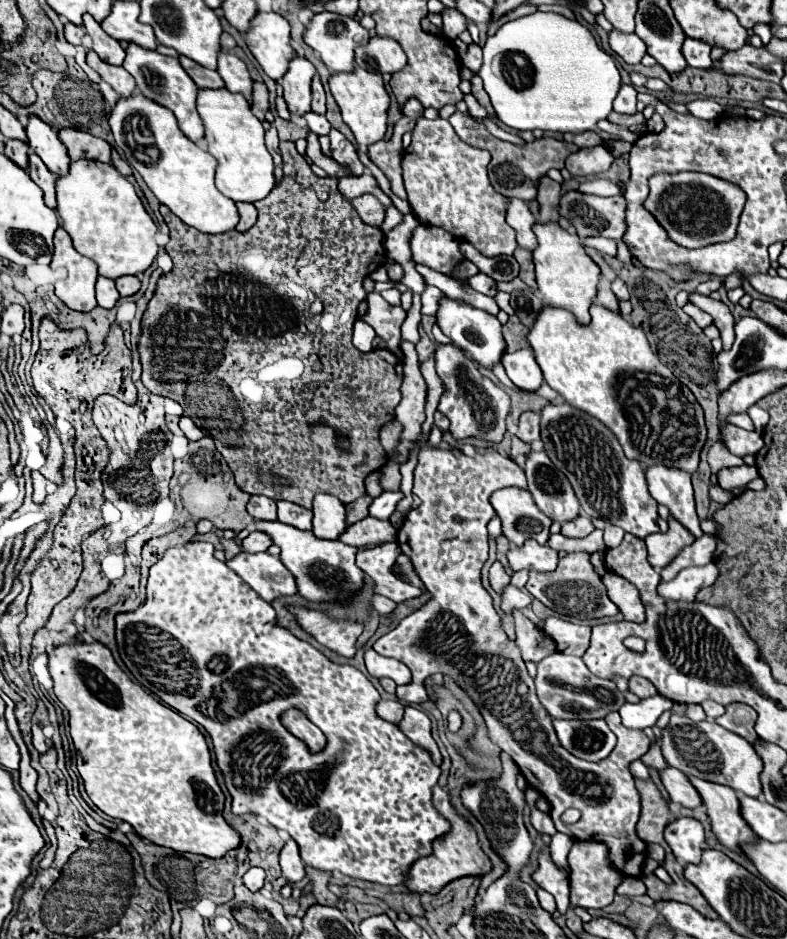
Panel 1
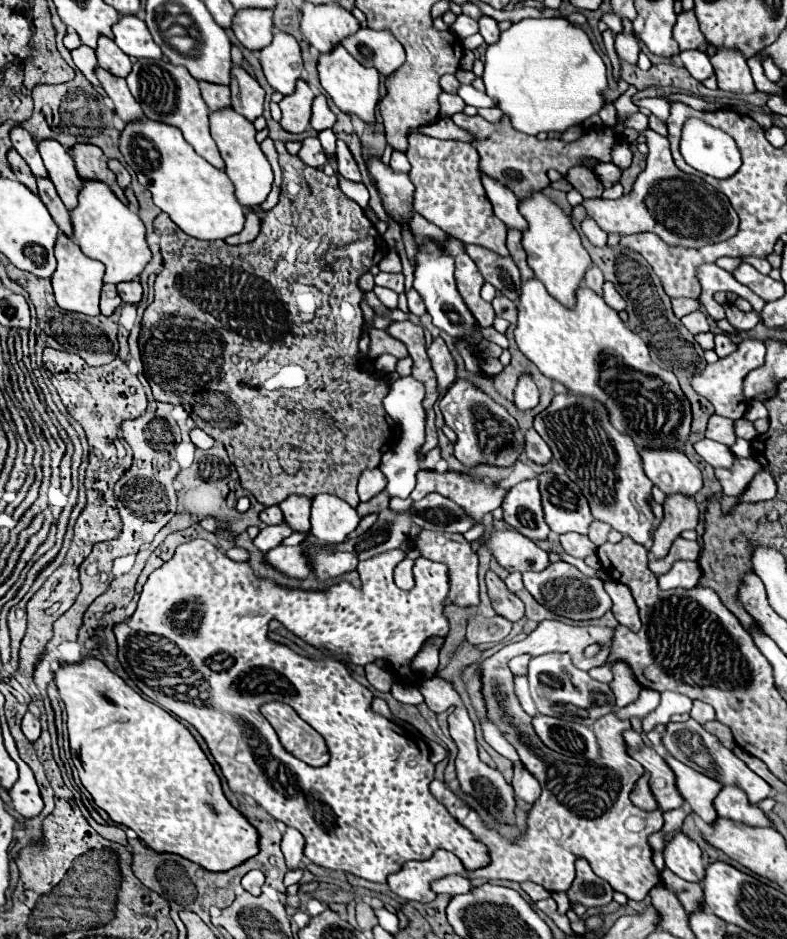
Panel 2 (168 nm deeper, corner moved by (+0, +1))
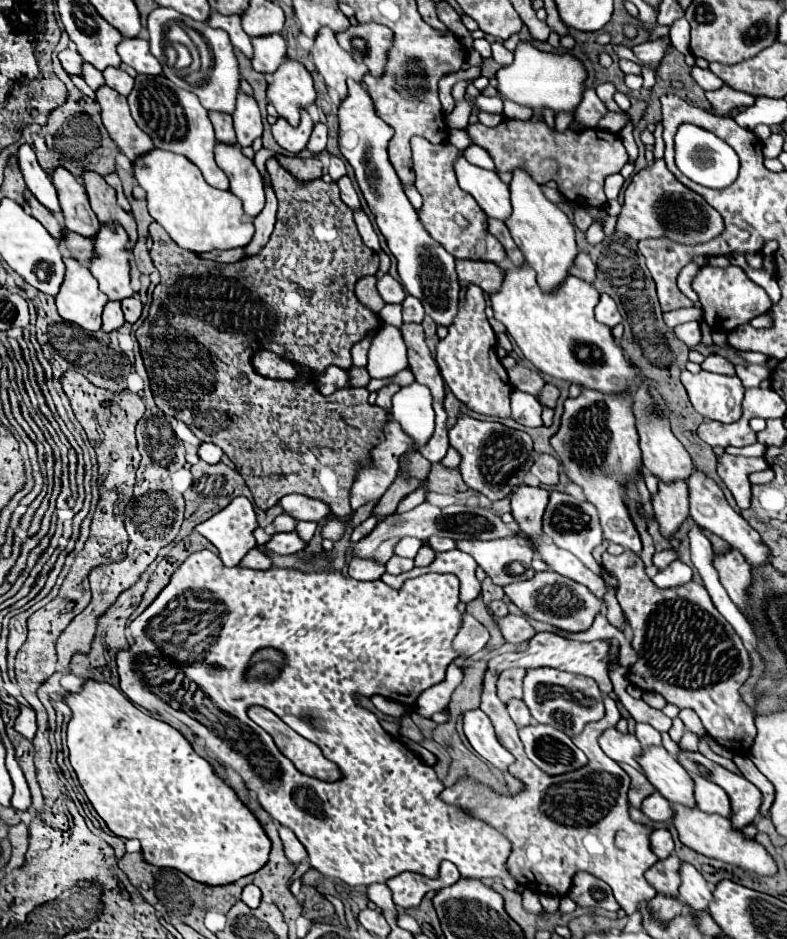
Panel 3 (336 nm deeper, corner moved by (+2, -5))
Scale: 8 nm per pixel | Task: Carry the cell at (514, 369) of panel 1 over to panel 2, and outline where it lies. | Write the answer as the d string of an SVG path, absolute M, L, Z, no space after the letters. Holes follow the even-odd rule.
M522 375L518 379L518 385L514 389L514 405L520 411L528 411L538 405L538 387L534 385L530 375Z

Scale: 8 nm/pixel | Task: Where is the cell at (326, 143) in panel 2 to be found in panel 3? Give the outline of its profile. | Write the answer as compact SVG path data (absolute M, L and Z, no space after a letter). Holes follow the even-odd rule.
M328 155L328 157L330 157L328 173L330 173L332 181L338 181L338 179L346 173L346 167L344 167L344 163L342 163L342 159L340 159L340 157L336 157L336 155Z

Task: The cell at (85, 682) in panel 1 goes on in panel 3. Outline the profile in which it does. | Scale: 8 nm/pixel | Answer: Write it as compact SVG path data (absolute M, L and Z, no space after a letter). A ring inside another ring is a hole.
M86 681L82 685L82 691L80 693L68 693L64 697L64 703L70 707L72 711L72 719L68 723L68 749L70 749L70 763L78 775L78 781L86 793L86 797L90 799L92 807L96 809L96 813L106 821L108 829L118 835L118 837L124 837L124 839L138 839L142 843L142 853L144 853L144 859L150 863L150 865L156 865L156 867L172 867L172 869L178 869L182 873L186 873L188 877L192 877L194 881L200 881L200 883L206 883L206 885L226 885L226 883L232 883L244 875L250 875L254 871L258 871L266 861L268 861L268 853L270 853L270 839L266 837L264 829L260 827L258 819L250 813L250 809L236 797L236 793L218 777L214 775L210 763L206 759L202 759L200 755L194 753L194 749L190 747L190 743L182 737L180 731L176 731L174 727L170 727L168 723L140 711L120 689L112 687L110 683L100 683L100 681Z

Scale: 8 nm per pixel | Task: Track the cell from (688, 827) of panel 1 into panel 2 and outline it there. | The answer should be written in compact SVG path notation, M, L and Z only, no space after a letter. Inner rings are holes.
M678 833L664 849L666 867L676 873L680 879L690 883L700 883L704 879L706 865L702 863L700 847L688 839L684 833Z

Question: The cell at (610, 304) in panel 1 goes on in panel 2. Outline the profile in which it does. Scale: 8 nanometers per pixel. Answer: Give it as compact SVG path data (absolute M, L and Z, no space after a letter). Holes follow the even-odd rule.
M592 265L592 267L586 271L586 275L584 275L584 279L582 279L582 285L590 287L590 289L594 289L598 295L602 295L602 283L604 283L602 271L600 271L596 265Z

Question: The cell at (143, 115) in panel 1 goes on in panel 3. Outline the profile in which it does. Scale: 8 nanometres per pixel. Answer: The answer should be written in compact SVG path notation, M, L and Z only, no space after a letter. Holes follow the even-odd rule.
M152 149L134 161L134 177L146 191L148 211L166 233L184 249L206 253L212 249L246 247L254 235L254 225L244 217L242 201L232 191L222 191L206 183L202 171L184 155Z

